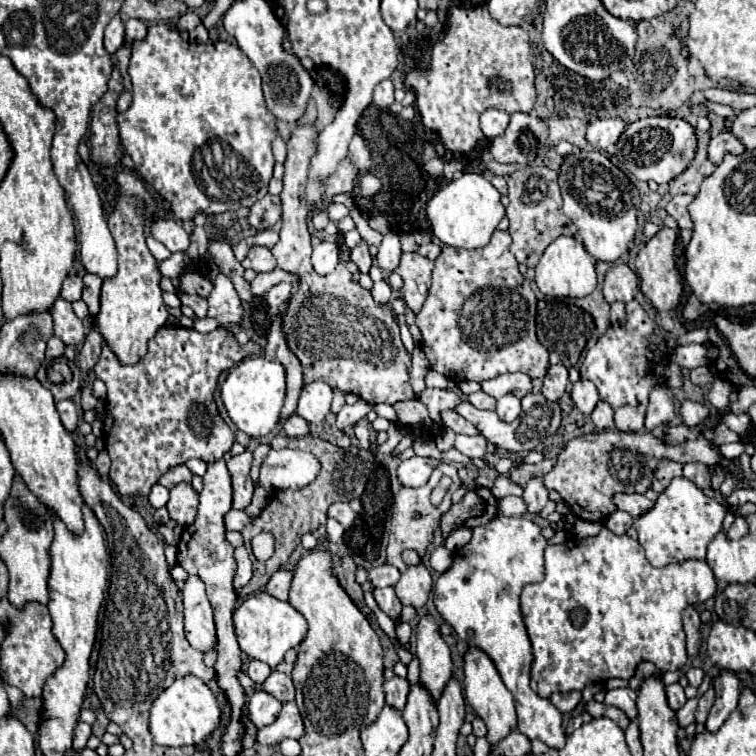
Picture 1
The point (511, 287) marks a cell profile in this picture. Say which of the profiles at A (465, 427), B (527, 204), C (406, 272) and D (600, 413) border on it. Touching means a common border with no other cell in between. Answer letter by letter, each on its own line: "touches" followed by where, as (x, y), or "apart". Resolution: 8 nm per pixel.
A: apart
B: touches (509, 247)
C: touches (428, 288)
D: apart

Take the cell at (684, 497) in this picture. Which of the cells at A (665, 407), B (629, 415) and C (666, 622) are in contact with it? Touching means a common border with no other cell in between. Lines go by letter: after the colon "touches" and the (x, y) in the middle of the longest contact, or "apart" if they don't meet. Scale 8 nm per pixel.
A: apart
B: apart
C: touches (666, 564)

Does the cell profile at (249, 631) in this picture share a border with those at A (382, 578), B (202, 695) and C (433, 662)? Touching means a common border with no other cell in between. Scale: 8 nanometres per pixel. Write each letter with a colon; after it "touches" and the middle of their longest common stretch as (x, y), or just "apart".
A: apart
B: apart
C: apart

